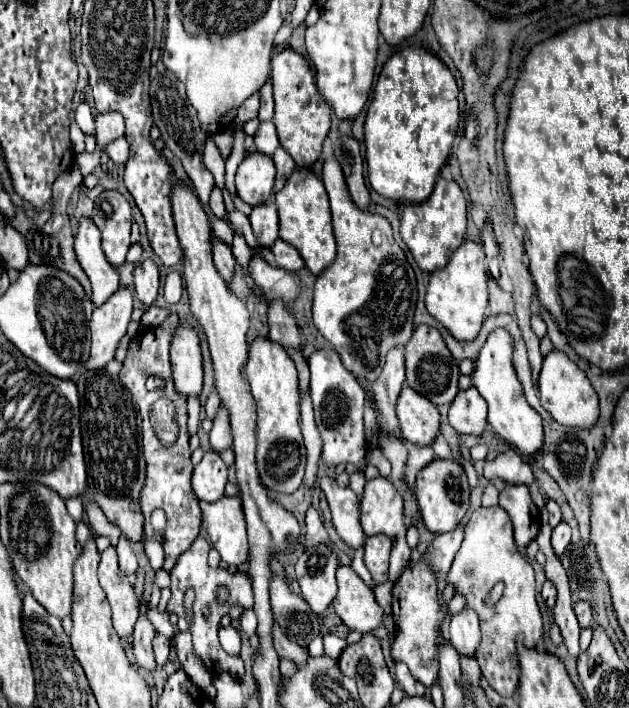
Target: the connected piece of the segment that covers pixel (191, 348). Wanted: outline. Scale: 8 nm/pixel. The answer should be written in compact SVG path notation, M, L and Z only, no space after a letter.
M180 325L172 347L170 347L170 361L172 361L172 379L178 395L184 399L200 397L202 393L202 355L198 335L192 327Z

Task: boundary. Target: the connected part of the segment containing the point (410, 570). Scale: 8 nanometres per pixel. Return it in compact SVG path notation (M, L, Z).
M424 561L408 563L404 573L398 577L392 589L394 597L394 625L396 625L396 639L392 643L392 659L396 663L406 663L412 675L430 687L438 679L438 659L436 659L436 633L442 625L444 613L438 601L438 587L436 575L432 573L430 565Z

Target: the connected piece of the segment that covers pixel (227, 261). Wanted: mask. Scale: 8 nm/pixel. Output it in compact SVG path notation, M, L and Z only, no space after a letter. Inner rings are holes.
M212 237L212 243L214 243L214 249L212 249L214 251L214 265L216 265L218 273L220 273L220 277L226 283L230 283L232 277L234 277L234 271L236 271L236 259L234 259L228 245L224 245L216 237Z

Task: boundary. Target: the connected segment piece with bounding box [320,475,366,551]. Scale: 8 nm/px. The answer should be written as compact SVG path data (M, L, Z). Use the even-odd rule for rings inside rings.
M330 475L322 479L320 487L328 499L336 533L350 549L358 551L364 545L366 535L360 525L360 501L356 493L350 487L338 487Z

